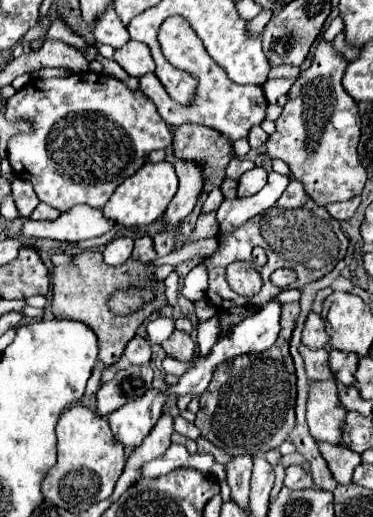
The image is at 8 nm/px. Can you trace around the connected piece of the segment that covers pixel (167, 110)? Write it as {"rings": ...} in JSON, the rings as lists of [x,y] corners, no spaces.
{"rings":[[[168,17],[160,27],[158,39],[160,39],[160,47],[162,47],[164,57],[174,67],[180,67],[182,71],[196,75],[196,81],[198,81],[196,99],[192,99],[192,103],[188,103],[188,107],[180,107],[180,103],[172,103],[172,99],[168,99],[168,93],[164,91],[162,83],[156,79],[154,73],[144,75],[140,79],[142,93],[156,105],[160,117],[168,125],[196,123],[196,125],[212,127],[212,129],[220,131],[220,135],[230,139],[230,143],[234,143],[238,139],[244,139],[252,125],[258,125],[258,123],[264,121],[264,111],[266,111],[266,105],[268,105],[268,101],[264,97],[264,89],[260,85],[232,83],[232,79],[228,79],[224,69],[218,67],[218,63],[208,55],[208,51],[204,51],[204,45],[200,43],[198,35],[192,31],[192,27],[186,19]]]}

